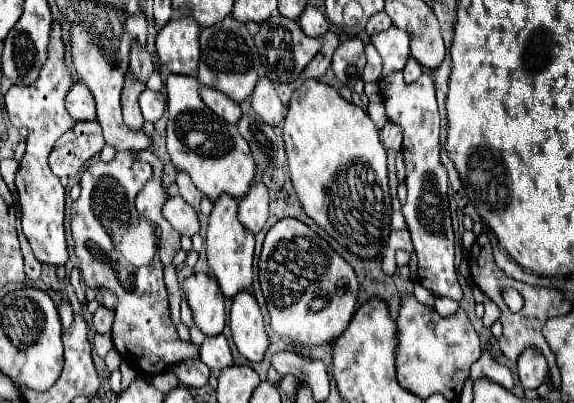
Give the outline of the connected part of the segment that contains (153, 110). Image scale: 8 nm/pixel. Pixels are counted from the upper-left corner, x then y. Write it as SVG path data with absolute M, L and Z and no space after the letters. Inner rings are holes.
M147 88L139 98L139 106L141 106L141 112L143 112L145 120L157 122L165 112L165 104L163 102L165 102L165 98L163 98L161 92L153 92L153 90Z

